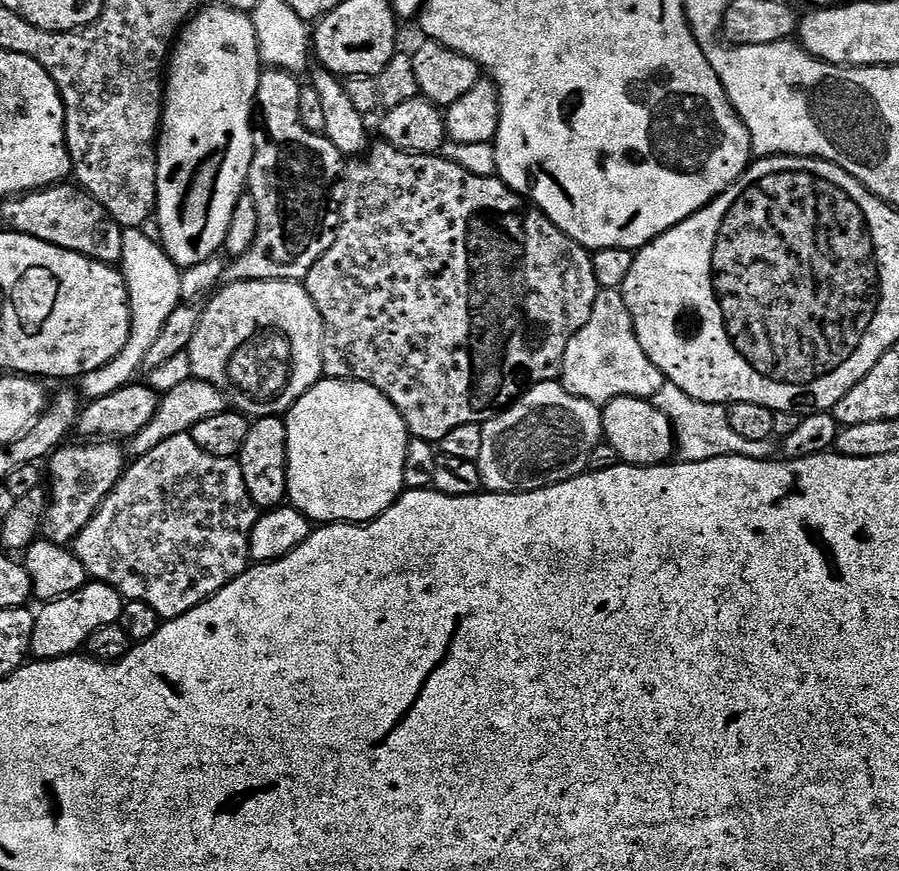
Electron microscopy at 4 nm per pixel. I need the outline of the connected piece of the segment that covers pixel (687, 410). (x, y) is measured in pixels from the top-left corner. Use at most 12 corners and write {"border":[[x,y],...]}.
{"border":[[667,382],[654,403],[672,423],[681,461],[745,456],[763,462],[772,440],[750,442],[727,407]]}

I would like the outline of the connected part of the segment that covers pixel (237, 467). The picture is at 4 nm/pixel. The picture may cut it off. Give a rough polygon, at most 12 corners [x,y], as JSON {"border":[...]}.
{"border":[[185,434],[127,465],[76,536],[161,621],[250,567],[239,459]]}

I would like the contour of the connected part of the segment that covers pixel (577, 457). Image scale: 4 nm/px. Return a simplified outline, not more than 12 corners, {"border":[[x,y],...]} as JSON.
{"border":[[534,384],[482,426],[480,483],[533,492],[588,471],[602,412]]}

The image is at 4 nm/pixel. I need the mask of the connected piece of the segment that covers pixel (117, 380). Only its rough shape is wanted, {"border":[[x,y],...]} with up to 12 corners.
{"border":[[124,229],[126,346],[79,377],[89,401],[137,379],[182,303],[181,269],[147,231]]}

